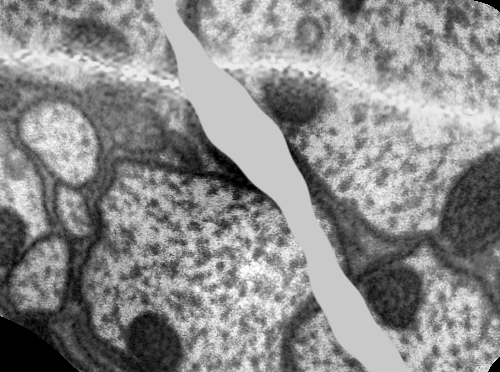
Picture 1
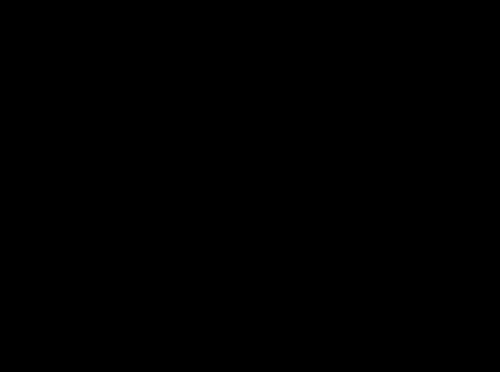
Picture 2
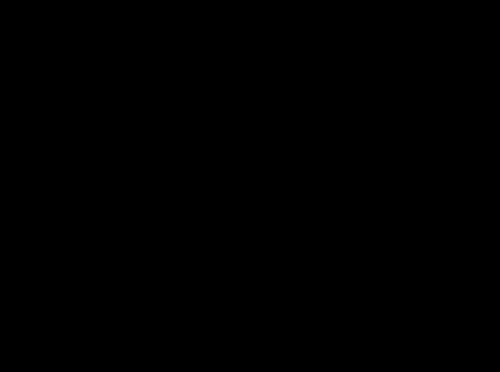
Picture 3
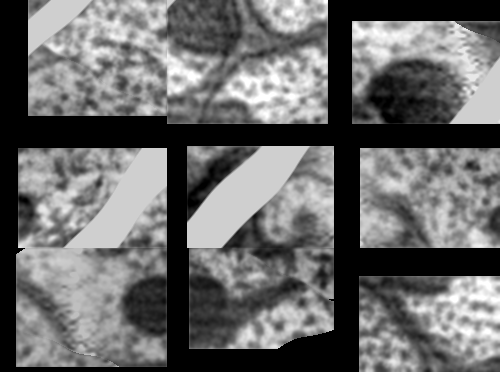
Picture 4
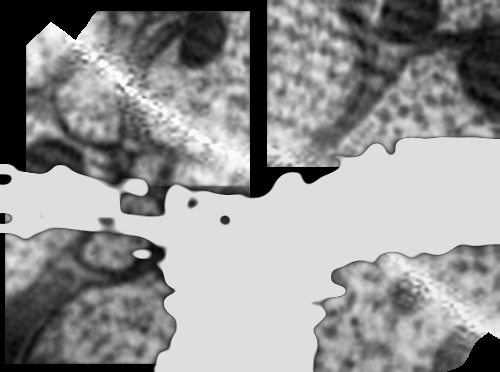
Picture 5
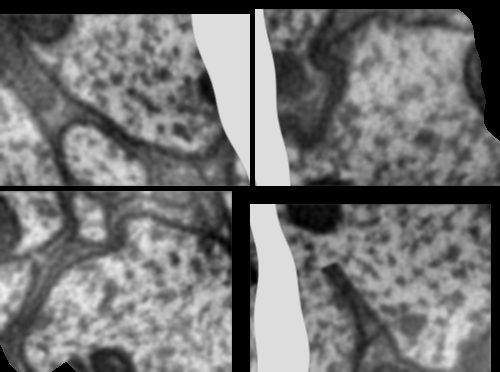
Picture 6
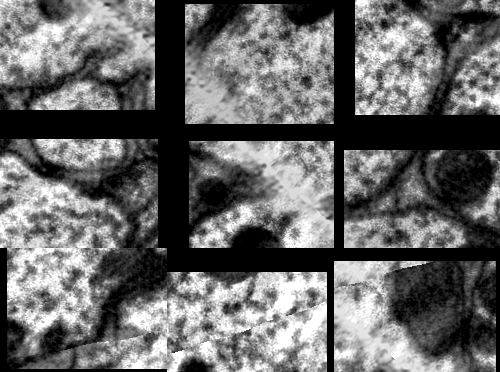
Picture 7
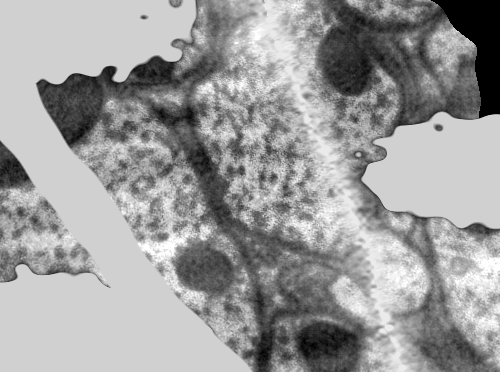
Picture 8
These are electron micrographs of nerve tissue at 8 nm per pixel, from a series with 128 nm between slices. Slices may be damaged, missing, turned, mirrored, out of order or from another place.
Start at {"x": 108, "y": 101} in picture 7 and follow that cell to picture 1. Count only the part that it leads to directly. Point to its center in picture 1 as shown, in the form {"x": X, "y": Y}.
{"x": 61, "y": 135}

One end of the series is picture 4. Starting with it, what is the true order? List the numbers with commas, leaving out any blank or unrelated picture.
4, 1, 8, 5, 7, 6

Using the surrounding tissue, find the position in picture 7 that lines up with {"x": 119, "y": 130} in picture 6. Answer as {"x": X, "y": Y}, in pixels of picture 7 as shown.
{"x": 71, "y": 175}

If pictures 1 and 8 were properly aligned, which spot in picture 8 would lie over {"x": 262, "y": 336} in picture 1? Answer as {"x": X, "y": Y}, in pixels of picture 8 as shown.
{"x": 246, "y": 73}

